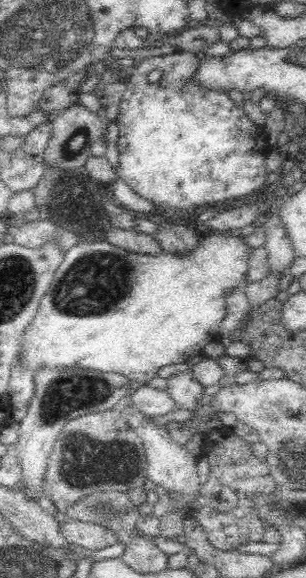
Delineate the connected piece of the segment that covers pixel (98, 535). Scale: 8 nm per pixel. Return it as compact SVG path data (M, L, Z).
M67 512L65 514L66 521L64 523L58 522L58 530L68 545L94 552L119 542L117 531L101 523L72 519L67 516Z

